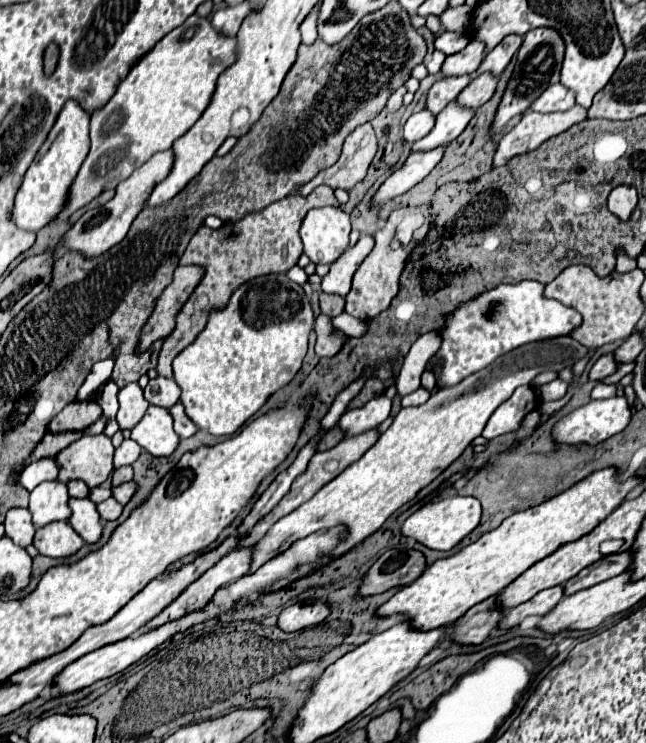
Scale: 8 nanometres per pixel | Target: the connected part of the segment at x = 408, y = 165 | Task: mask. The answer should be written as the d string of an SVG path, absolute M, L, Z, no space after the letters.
M436 147L432 151L422 151L422 153L412 153L408 155L408 159L404 161L404 165L400 169L396 169L374 193L370 205L372 207L380 207L386 201L404 195L408 189L412 189L416 183L420 183L442 159L444 147Z

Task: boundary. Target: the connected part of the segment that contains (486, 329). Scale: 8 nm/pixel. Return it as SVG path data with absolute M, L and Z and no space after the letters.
M530 279L514 285L502 283L476 295L474 299L460 303L460 307L456 307L452 313L444 315L444 327L440 329L442 343L436 355L430 357L436 385L438 389L452 387L520 345L556 335L570 335L570 331L578 325L580 315L560 301L548 299L542 283Z

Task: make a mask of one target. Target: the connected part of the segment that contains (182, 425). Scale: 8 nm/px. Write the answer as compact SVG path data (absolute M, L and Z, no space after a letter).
M178 401L176 403L176 407L172 407L170 409L170 413L172 413L172 417L174 417L174 431L180 435L180 437L192 437L196 431L198 431L198 427L188 419L188 415L184 413L184 405Z

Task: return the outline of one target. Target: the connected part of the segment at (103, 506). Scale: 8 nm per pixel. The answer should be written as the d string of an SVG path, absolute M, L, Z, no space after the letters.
M108 497L106 501L98 503L98 513L100 513L100 517L102 517L104 521L114 521L114 519L120 517L122 505L120 505L114 497Z

